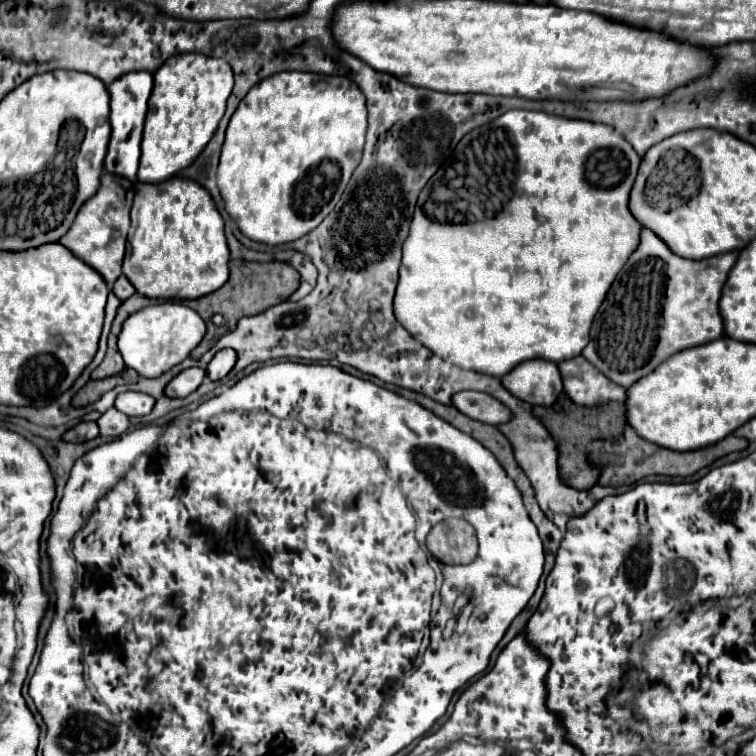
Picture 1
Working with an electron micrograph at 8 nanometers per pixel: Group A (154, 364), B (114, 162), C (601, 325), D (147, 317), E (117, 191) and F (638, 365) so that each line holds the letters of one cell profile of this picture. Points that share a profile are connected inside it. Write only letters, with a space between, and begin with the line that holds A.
A D
B
C F
E

